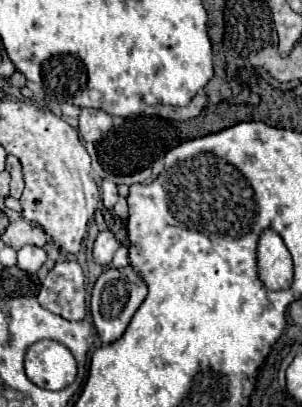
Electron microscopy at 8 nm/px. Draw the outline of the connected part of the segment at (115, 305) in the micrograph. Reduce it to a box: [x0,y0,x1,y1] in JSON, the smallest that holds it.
[92,265,148,343]

